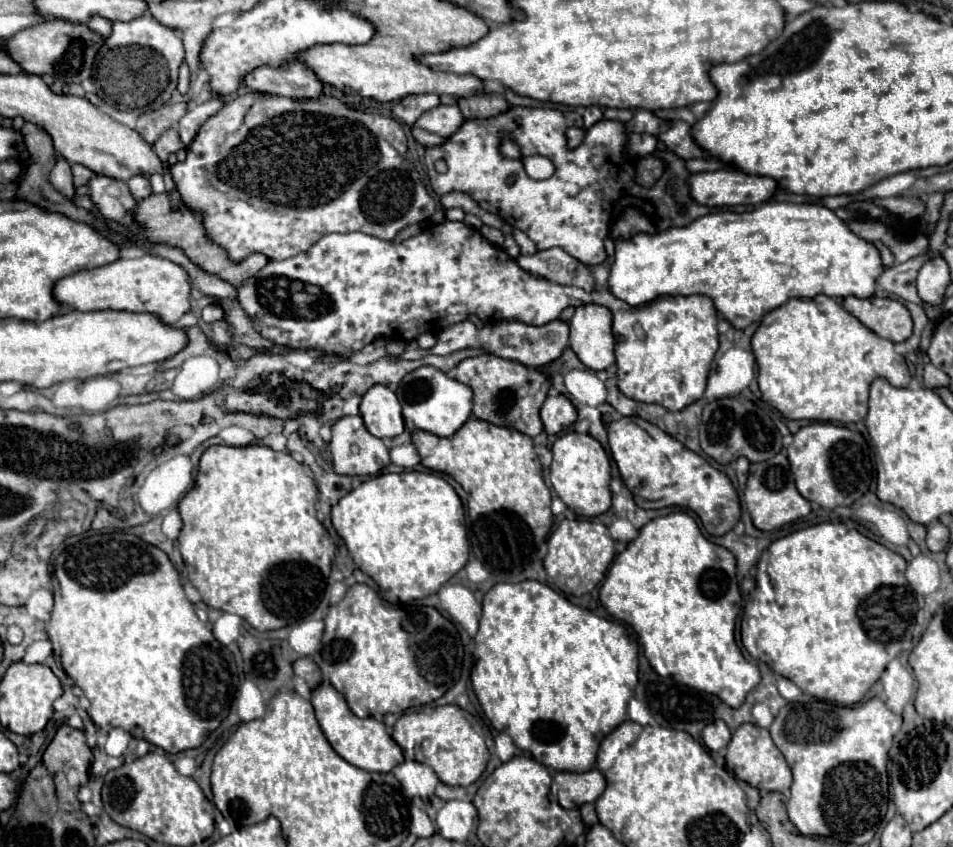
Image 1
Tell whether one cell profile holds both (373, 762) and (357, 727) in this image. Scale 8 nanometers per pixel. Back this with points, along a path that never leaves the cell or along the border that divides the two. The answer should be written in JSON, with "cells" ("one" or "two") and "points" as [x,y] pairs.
{"cells":"one","points":[[356,759]]}

